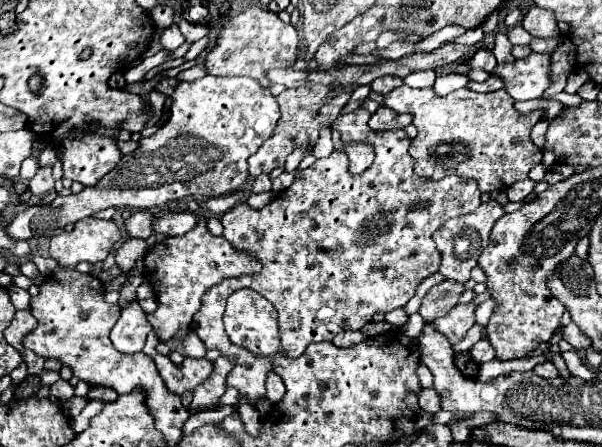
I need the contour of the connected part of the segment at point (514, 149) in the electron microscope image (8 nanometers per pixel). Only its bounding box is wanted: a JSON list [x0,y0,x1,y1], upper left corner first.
[384,85,544,193]

